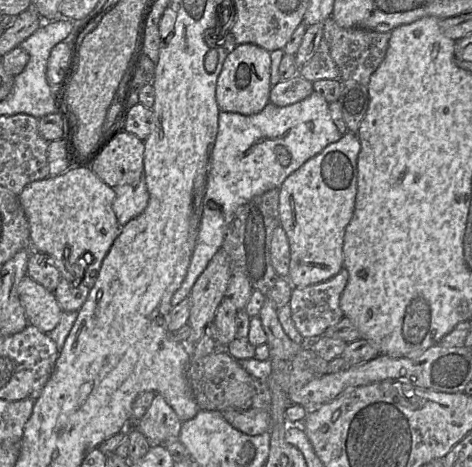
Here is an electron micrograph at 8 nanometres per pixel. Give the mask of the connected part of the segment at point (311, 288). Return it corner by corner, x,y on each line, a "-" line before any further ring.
342,268
332,278
305,287
293,287
289,306
293,323
304,339
317,339
324,331
338,323
343,315
339,300
348,280
348,271

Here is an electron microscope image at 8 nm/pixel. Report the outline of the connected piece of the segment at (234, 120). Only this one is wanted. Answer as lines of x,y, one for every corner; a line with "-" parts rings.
316,91
304,100
285,107
279,107
269,102
261,112
253,115
242,115
220,110
218,133
212,150
211,167
197,243
185,279
172,296
172,307
178,305
190,295
198,277
205,270
215,253
222,247
226,225
236,210
255,196
273,188
279,189
292,172
307,160
319,154
329,144
339,141
342,136
343,134
340,133
331,118
328,101

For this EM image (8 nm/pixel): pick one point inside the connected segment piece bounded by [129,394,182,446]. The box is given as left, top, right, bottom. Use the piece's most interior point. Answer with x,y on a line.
160,422

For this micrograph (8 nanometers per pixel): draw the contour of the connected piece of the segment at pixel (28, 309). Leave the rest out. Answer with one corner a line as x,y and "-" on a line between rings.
26,275
18,286
18,294
29,324
44,333
58,325
63,311
53,292

